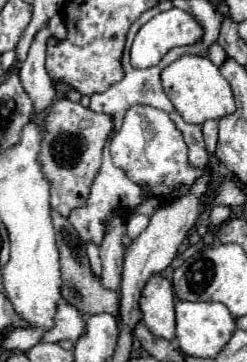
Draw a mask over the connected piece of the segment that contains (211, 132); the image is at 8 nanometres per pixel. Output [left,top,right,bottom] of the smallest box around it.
[201,120,217,152]

